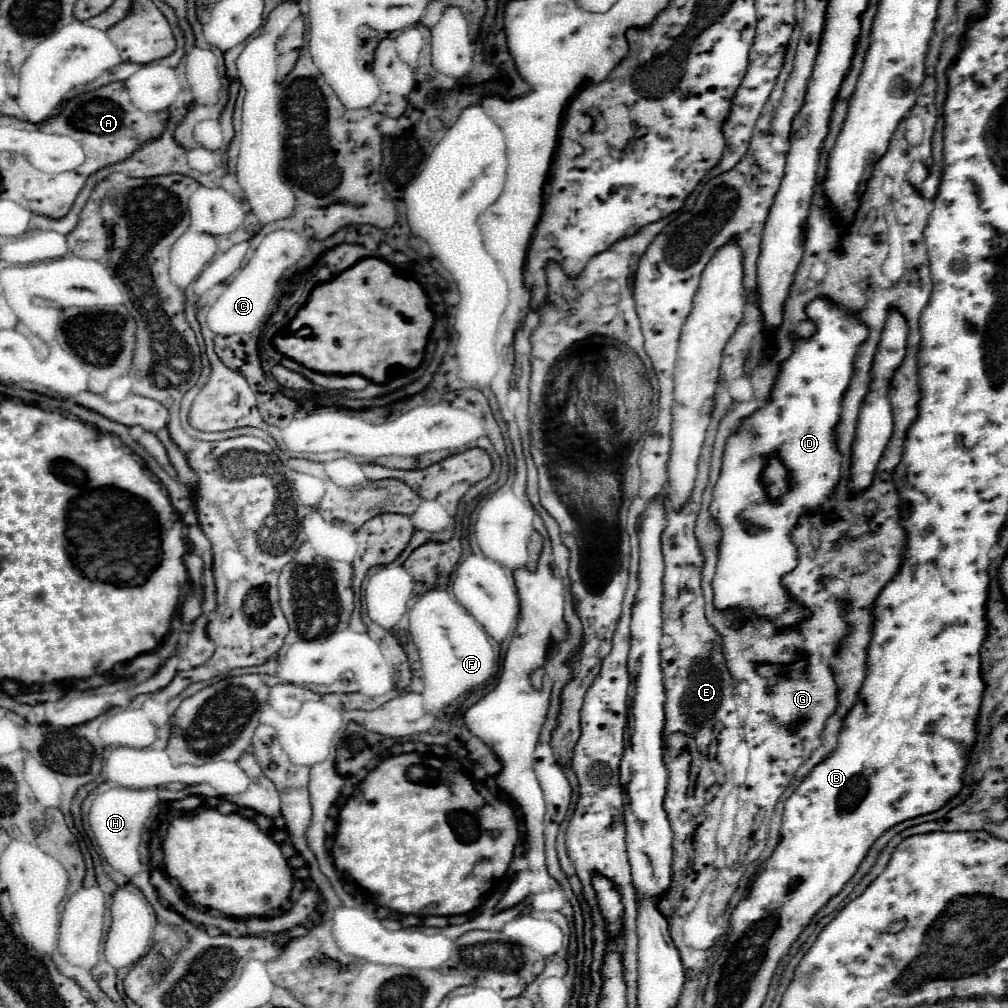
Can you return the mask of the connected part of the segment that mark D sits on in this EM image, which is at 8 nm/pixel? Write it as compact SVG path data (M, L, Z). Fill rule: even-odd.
M827 298L813 300L807 306L807 316L817 322L817 332L807 340L795 342L791 358L787 358L787 362L783 362L781 366L781 374L775 382L775 390L771 392L771 402L767 402L761 410L749 416L739 426L739 432L727 440L723 468L721 468L721 476L717 480L717 486L713 492L713 504L711 504L713 518L717 518L719 524L723 526L723 536L719 544L719 562L713 578L715 606L717 608L731 608L731 606L753 608L759 616L771 618L777 626L793 626L807 614L803 606L789 600L785 588L781 586L781 576L791 572L797 566L797 552L789 538L789 532L795 526L799 514L827 504L835 484L839 482L841 454L833 438L833 428L839 422L839 402L853 372L853 358L855 358L857 346L867 338L867 328L859 320L849 318L847 312L843 312ZM765 454L779 454L785 466L791 470L791 492L785 494L779 502L769 502L765 498L765 492L759 480L761 468L765 466ZM741 520L749 520L761 532L757 532L755 536L747 534L741 526Z

